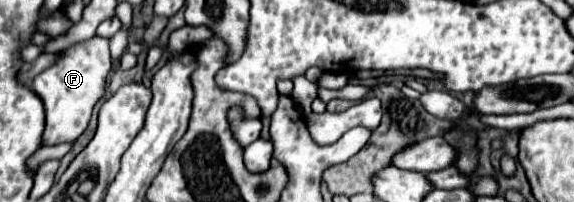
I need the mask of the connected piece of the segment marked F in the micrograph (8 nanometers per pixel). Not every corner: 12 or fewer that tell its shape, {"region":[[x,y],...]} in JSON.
{"region":[[108,40],[68,48],[32,88],[44,146],[74,144],[106,92]]}

